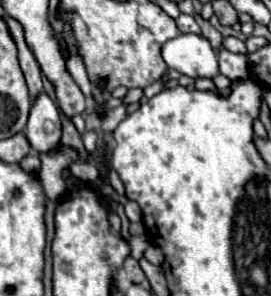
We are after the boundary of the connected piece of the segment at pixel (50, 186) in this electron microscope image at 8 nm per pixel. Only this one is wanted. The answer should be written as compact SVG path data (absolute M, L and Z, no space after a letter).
M61 145L53 155L41 153L41 171L39 171L39 181L49 197L49 201L57 203L65 191L61 191L61 171L77 161L77 153L72 148Z

